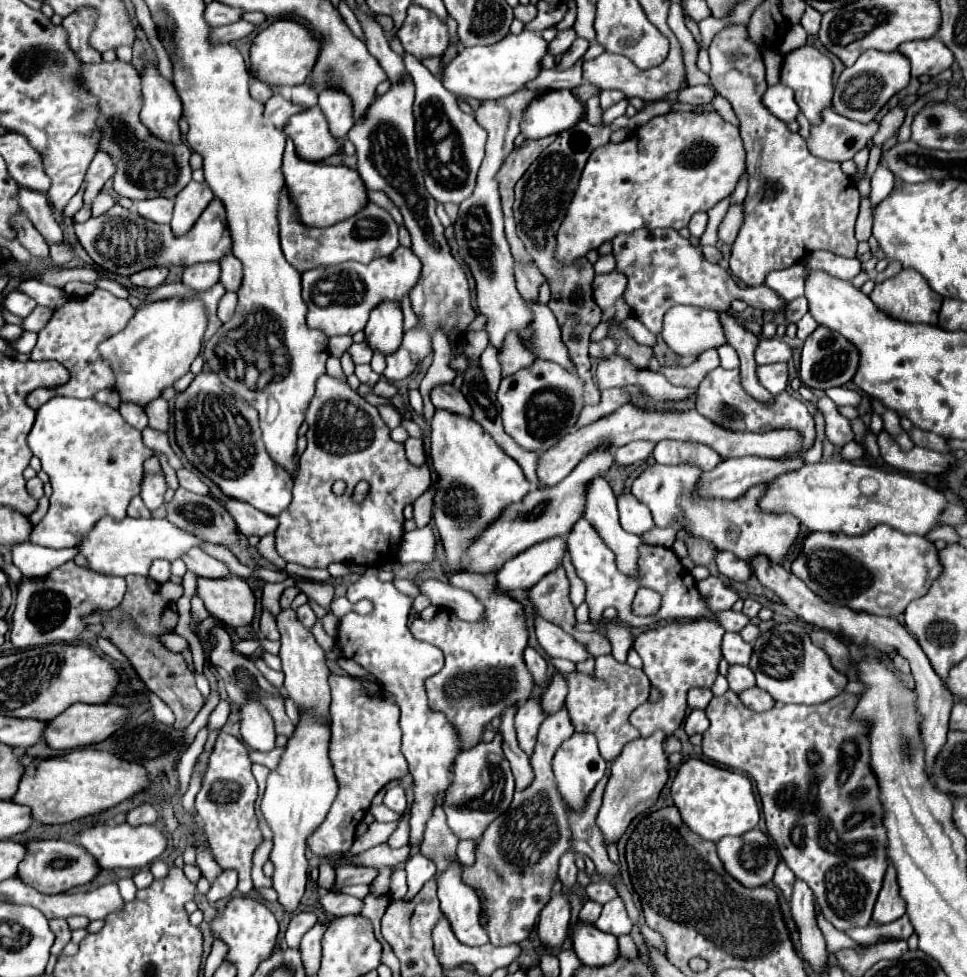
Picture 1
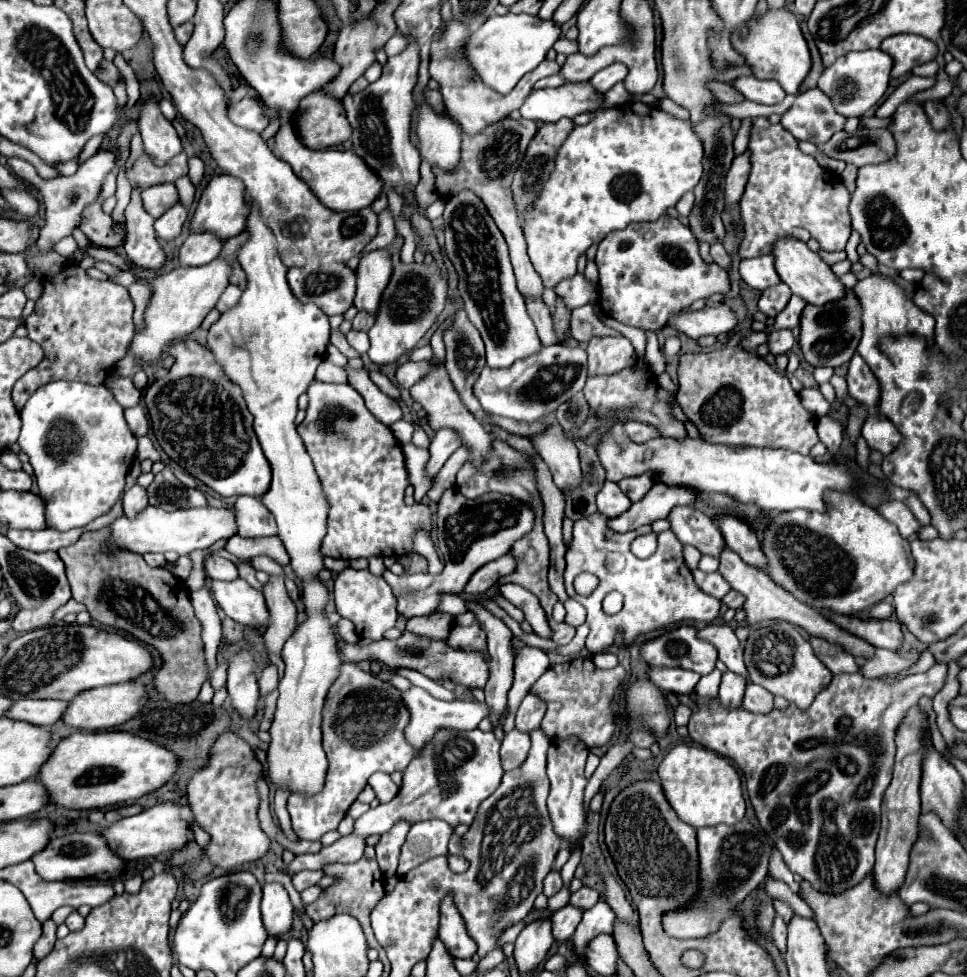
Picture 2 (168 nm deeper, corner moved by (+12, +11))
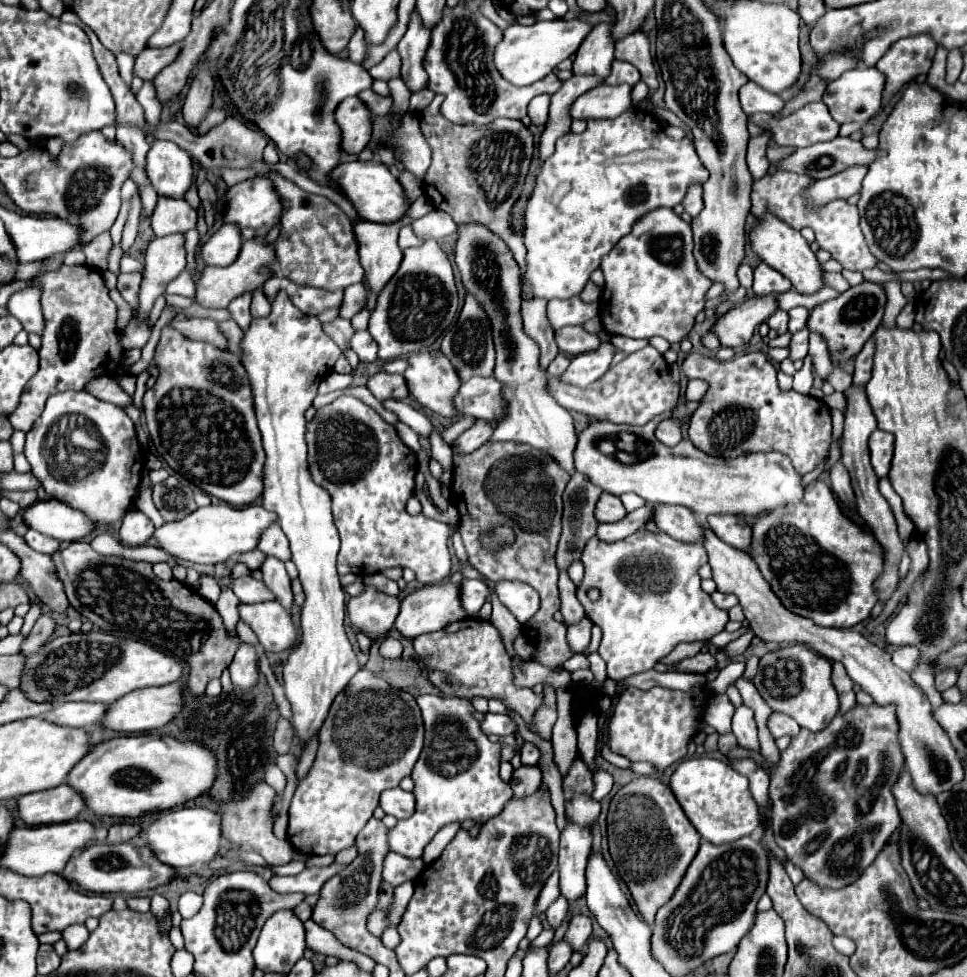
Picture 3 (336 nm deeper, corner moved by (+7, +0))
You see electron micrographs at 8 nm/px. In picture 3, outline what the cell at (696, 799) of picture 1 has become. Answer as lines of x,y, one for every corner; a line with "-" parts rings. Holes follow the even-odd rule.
685,759
671,775
669,787
691,825
711,843
729,843
751,835
759,827
759,811
749,793
749,781
719,759

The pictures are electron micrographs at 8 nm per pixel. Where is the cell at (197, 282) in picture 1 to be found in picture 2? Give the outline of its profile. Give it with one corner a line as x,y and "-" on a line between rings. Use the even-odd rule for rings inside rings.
202,232
202,234
190,234
186,242
180,248
180,264
182,266
204,266
220,256
224,238

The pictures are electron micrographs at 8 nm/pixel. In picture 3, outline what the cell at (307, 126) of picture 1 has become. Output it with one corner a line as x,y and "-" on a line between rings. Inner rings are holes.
349,97
335,109
345,153
359,153
369,143
369,115
371,111
359,97

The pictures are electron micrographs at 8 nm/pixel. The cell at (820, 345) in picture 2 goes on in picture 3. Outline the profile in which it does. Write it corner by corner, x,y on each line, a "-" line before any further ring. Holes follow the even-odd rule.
863,281
861,285
847,289
837,299
829,299
813,307
807,319
807,329
811,333
819,333
827,343
831,361
835,365
843,365
845,361
853,359
863,349
863,345
871,339
873,331
881,325
885,301
887,299
885,299
885,291
881,289
881,285

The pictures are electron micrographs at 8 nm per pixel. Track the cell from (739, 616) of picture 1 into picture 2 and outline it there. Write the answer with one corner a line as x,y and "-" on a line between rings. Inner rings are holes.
600,512
586,516
582,520
574,522
574,538
566,552
566,592
570,598
580,602
588,610
586,624
590,626
590,634
586,640
586,648
592,654
608,652
612,646
616,646
616,636
622,632
624,646
632,646
638,636
650,634
654,630
662,630
672,624
684,624
684,622
716,622
722,602
704,594
688,570
684,562
684,544
670,532
658,534
658,550
646,560
636,558
630,552
630,544
636,536
652,532
650,526
640,526
632,532
618,534
606,526
606,516
-
580,572
590,572
600,578
598,588
590,596
578,596
572,582
-
608,592
620,592
624,596
624,608
616,616
608,616
602,612
602,600

